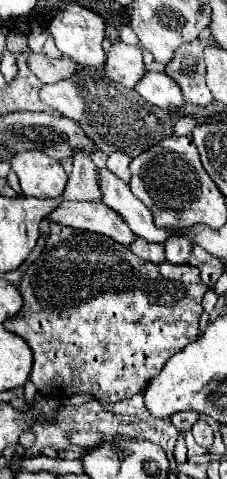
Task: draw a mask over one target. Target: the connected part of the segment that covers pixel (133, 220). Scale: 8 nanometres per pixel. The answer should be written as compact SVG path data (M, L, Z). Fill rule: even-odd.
M98 169L98 185L102 193L102 203L114 209L134 231L134 235L140 235L148 243L164 243L170 235L174 235L168 229L154 227L152 213L142 205L132 191L128 189L128 183L124 183L120 177L116 177L108 169Z

